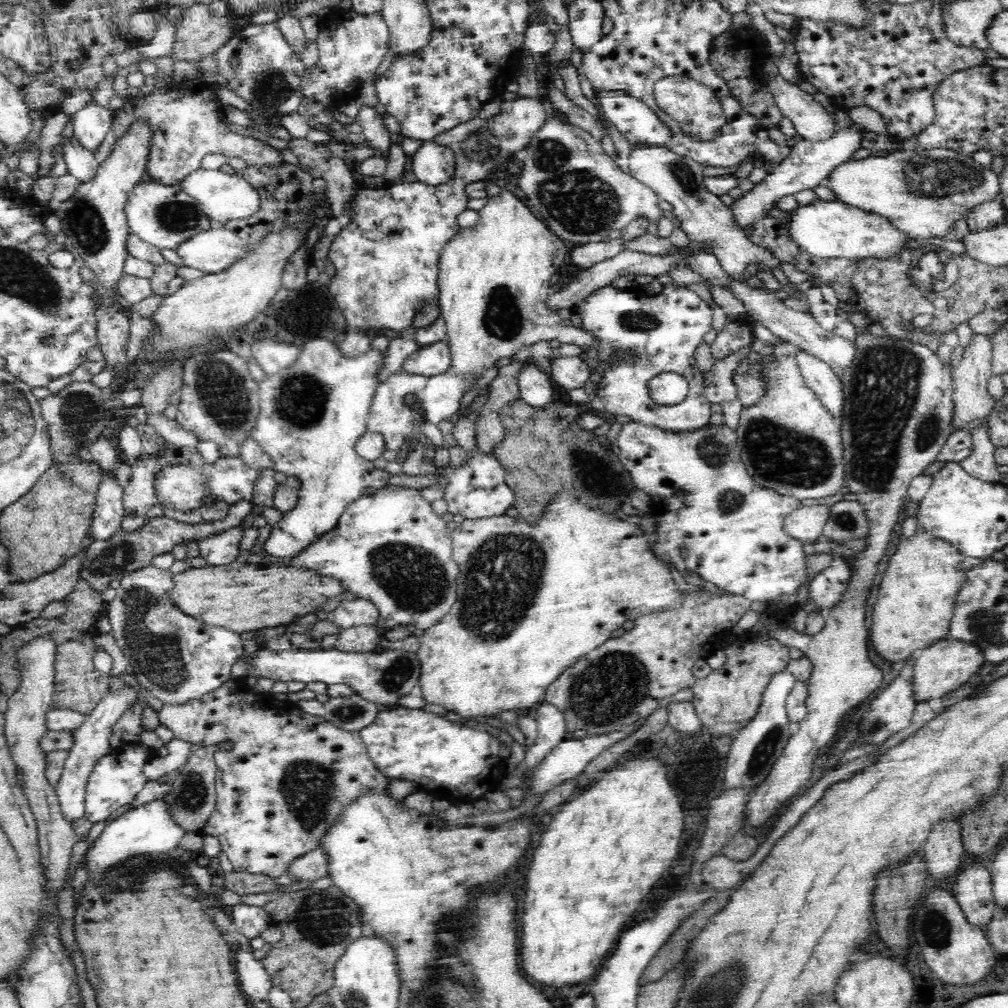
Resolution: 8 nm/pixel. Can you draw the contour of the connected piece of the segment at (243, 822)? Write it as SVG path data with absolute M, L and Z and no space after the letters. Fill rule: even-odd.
M228 679L217 690L207 692L198 699L188 699L184 703L165 702L162 710L158 713L159 722L161 725L169 728L175 734L175 738L190 742L191 745L206 746L206 744L220 744L224 740L232 740L234 742L234 746L230 750L218 750L214 754L216 756L215 791L217 798L215 800L214 812L212 812L210 818L203 826L202 831L205 832L205 835L216 836L218 838L221 844L221 850L226 852L226 856L228 856L233 865L233 870L276 878L285 874L285 870L293 860L322 846L324 838L328 836L328 830L340 820L340 816L344 810L358 802L360 796L369 795L370 793L388 795L388 779L385 774L378 772L374 768L374 765L371 764L370 757L367 756L366 743L362 740L359 732L351 733L348 730L339 729L338 726L324 721L324 718L306 714L293 700L276 700L272 694L268 698L264 698L264 696L252 696L252 693L248 686L246 686L244 679Z

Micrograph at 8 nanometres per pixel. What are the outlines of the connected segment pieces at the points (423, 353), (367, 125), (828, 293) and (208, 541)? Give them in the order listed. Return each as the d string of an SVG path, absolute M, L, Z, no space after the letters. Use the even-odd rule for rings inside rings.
M447 340L419 347L403 362L403 370L413 374L437 375L451 368L451 354Z
M360 105L355 121L362 127L366 144L374 148L379 156L388 160L392 140L395 137L384 125L382 117L383 115L378 113L374 107Z
M830 285L812 286L806 294L810 294L810 313L825 331L832 331L838 320L837 308L840 303Z
M237 526L217 535L210 535L199 541L202 558L208 565L224 566L234 562L240 552L240 540L244 536L244 527Z

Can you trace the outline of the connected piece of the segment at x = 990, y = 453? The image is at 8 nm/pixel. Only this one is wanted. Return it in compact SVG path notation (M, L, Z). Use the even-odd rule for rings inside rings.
M984 422L977 423L969 432L974 446L972 455L959 460L958 463L970 476L984 482L998 483L1005 475L996 469L995 447L988 434L988 425Z

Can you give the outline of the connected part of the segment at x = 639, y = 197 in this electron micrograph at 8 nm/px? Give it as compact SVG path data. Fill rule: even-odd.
M560 113L546 117L523 156L523 170L518 176L520 189L531 209L562 241L575 245L601 242L609 239L611 231L622 231L636 218L647 218L650 223L664 218L654 190L622 172L614 157L606 155L598 139L564 121Z

